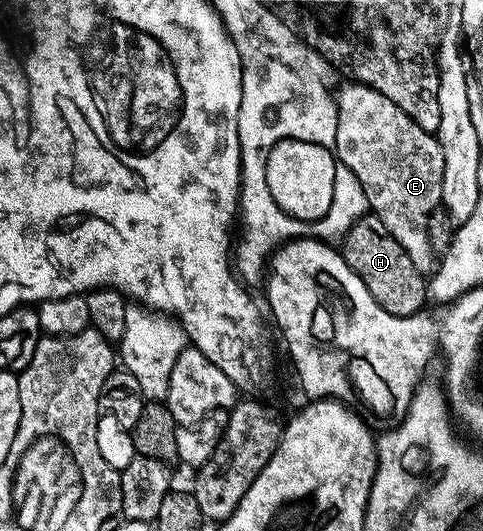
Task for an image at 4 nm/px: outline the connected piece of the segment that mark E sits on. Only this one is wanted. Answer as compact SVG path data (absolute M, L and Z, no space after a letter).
M353 80L343 81L343 86L336 90L336 105L338 108L338 123L336 124L336 154L341 165L348 167L356 180L362 186L362 191L366 197L366 205L384 224L384 228L388 228L388 232L396 240L396 244L400 244L400 248L404 248L404 252L408 252L408 256L412 260L412 264L416 264L416 268L422 275L426 276L435 269L436 255L432 244L428 238L428 220L432 216L432 212L439 209L442 201L442 185L444 184L444 148L437 140L437 137L431 131L420 128L420 124L416 124L416 120L412 120L412 116L408 116L400 108L396 108L396 104L392 104L392 100L388 100L388 96L384 96L380 92L376 92L371 86L366 86L362 82Z

